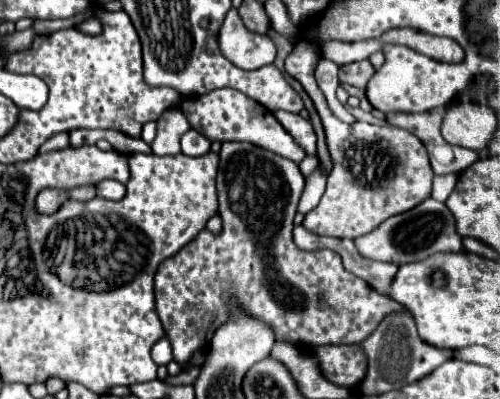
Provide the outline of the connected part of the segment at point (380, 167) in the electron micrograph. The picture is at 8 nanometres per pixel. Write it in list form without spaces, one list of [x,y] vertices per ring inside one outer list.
[[[299,41],[285,61],[287,73],[303,85],[315,103],[325,127],[329,153],[333,157],[333,171],[327,179],[327,191],[319,205],[305,215],[303,225],[319,236],[357,239],[367,231],[371,233],[371,229],[379,227],[387,217],[406,212],[427,199],[431,195],[433,169],[423,143],[413,133],[395,125],[377,127],[361,121],[345,125],[339,121],[327,107],[327,101],[315,83],[313,71],[317,59],[319,49],[307,41]]]

